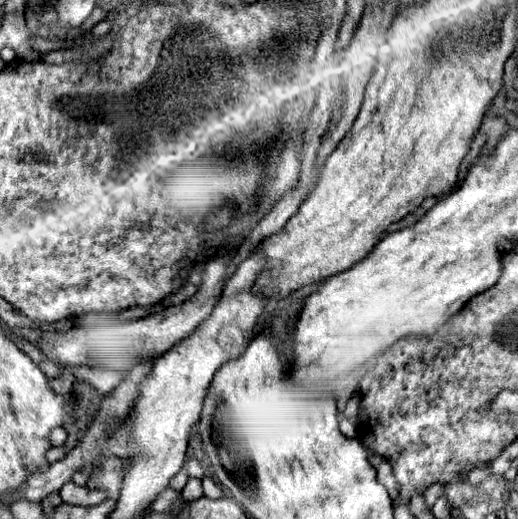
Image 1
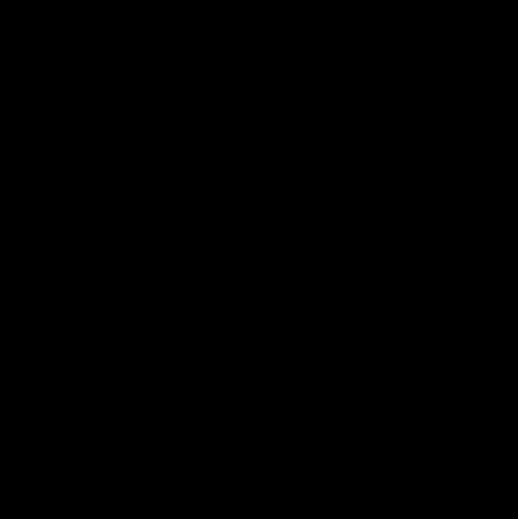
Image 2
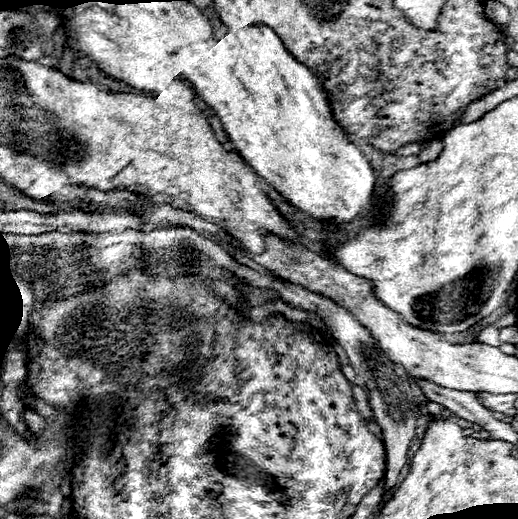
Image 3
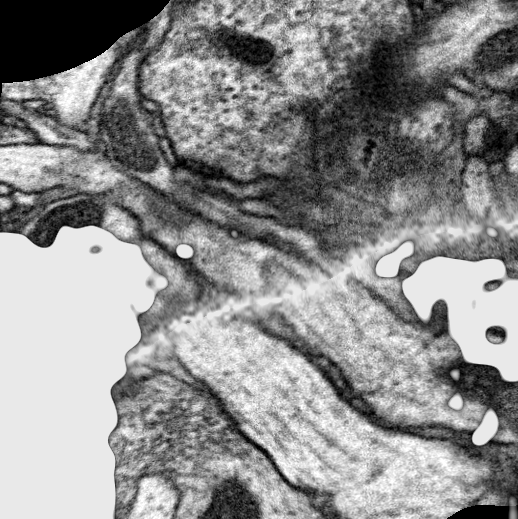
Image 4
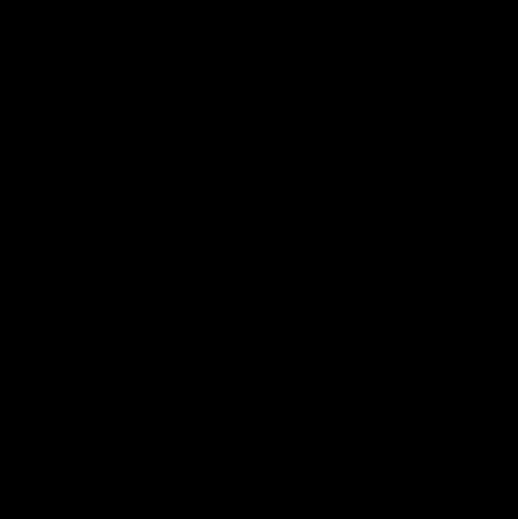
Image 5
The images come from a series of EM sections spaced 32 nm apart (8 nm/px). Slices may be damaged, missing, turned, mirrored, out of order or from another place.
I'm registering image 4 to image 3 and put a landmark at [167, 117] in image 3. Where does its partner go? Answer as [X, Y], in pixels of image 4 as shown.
[397, 387]

